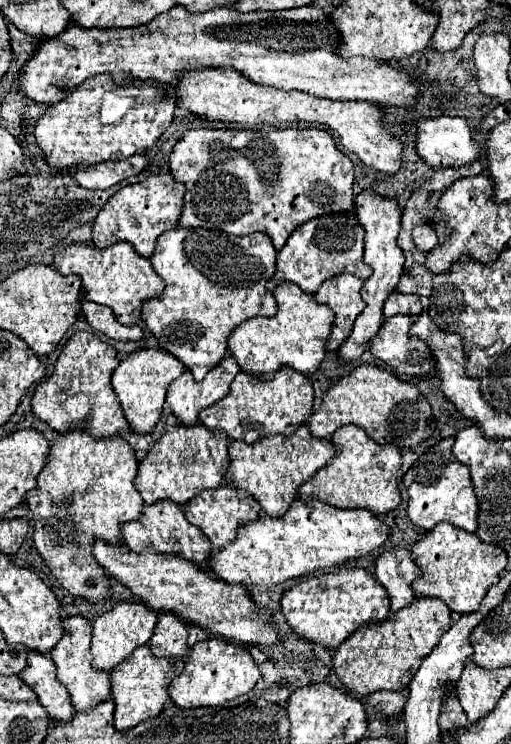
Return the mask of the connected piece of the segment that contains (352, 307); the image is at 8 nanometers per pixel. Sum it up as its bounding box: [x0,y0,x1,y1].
[315,274,365,352]

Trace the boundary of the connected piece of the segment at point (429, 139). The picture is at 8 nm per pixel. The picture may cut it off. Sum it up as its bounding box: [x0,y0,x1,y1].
[415,116,481,168]

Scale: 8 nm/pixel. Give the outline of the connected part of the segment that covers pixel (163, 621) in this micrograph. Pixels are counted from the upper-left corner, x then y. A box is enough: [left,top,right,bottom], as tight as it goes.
[149,612,189,658]

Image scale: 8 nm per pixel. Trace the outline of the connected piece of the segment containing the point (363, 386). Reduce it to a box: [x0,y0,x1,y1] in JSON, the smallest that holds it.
[309,364,435,448]

